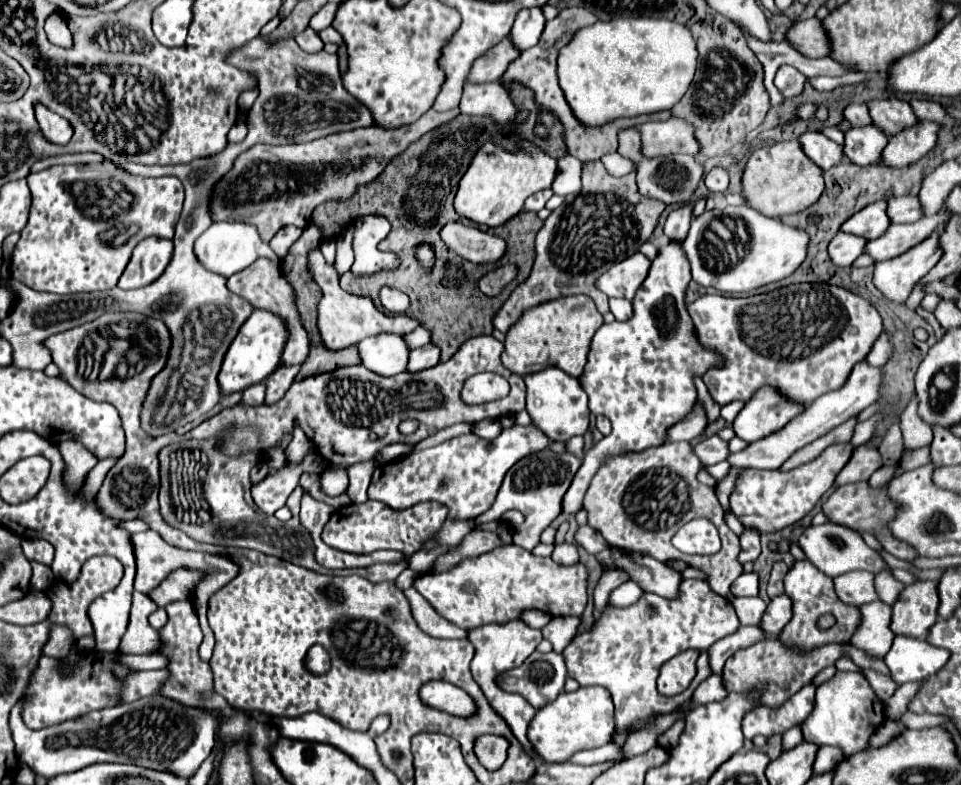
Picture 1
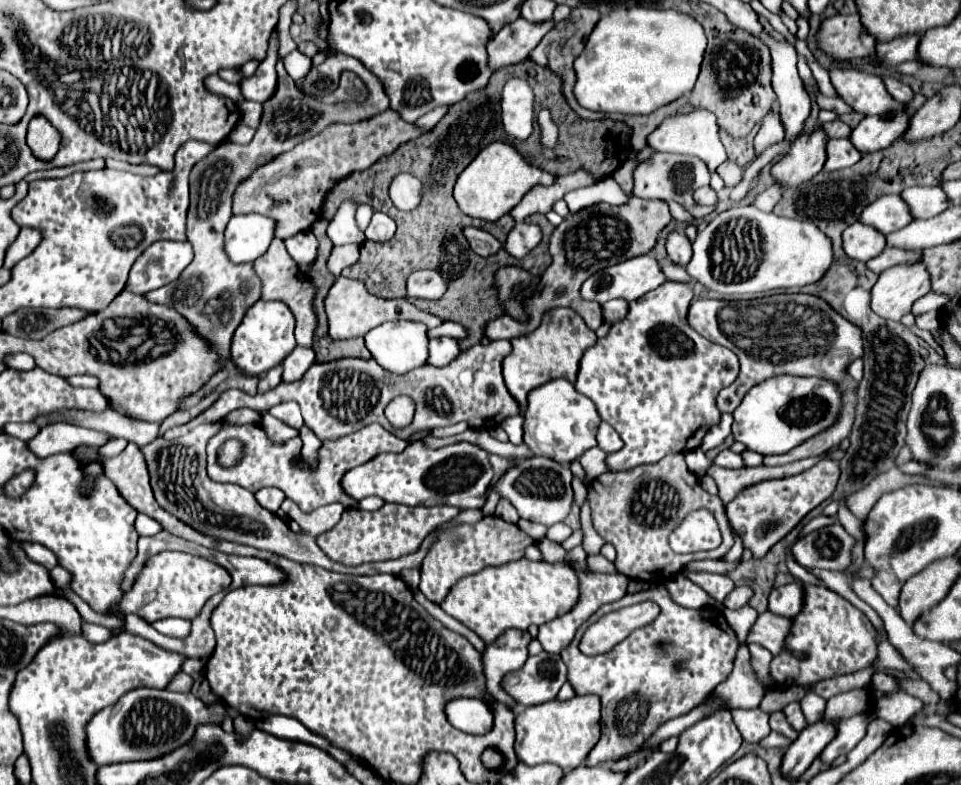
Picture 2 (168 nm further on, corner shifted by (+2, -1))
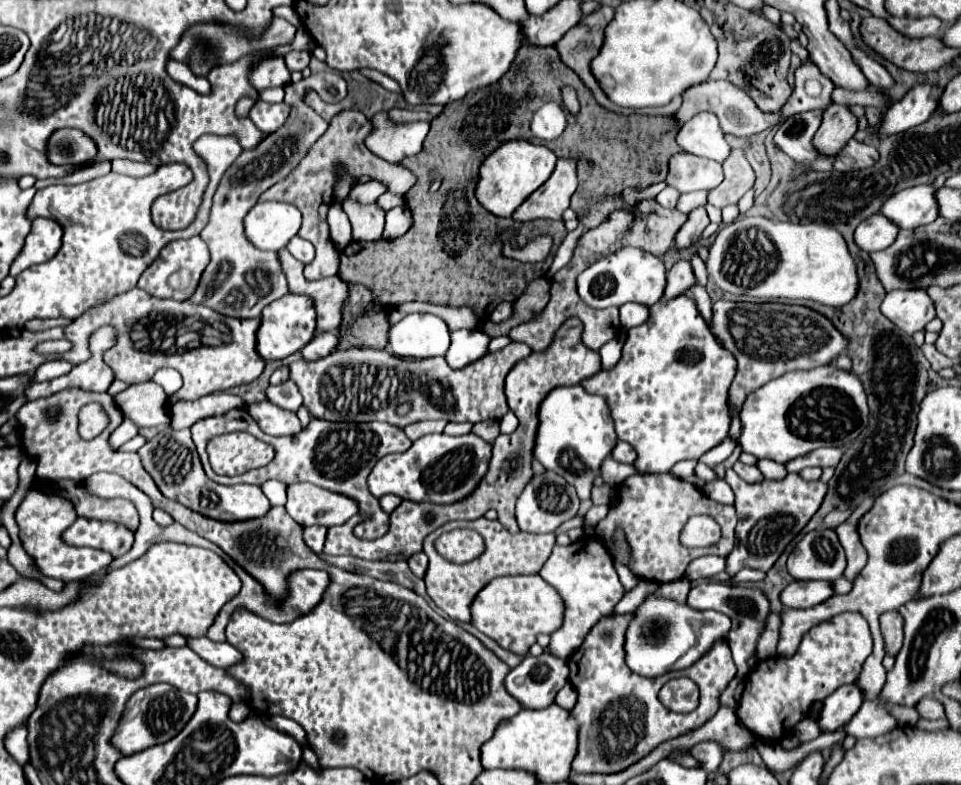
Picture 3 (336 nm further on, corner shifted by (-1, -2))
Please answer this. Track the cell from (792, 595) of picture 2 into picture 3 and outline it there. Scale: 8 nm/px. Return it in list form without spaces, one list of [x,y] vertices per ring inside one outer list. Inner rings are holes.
[[[793,581],[783,589],[781,601],[785,607],[809,609],[831,599],[833,595],[835,591],[829,581]]]

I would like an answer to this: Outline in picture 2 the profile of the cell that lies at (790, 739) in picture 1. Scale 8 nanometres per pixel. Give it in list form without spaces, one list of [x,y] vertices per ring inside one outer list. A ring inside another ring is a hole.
[[[798,702],[788,704],[788,706],[784,708],[784,714],[786,714],[788,724],[790,724],[796,732],[802,732],[802,730],[806,728],[806,720],[804,720],[804,714],[802,714],[802,710],[800,710]]]

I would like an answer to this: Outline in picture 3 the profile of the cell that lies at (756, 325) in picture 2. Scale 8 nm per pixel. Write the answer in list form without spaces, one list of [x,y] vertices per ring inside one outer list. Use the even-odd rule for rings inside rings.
[[[719,299],[713,303],[713,335],[723,341],[723,347],[729,349],[737,359],[737,375],[729,389],[729,401],[735,405],[735,413],[741,411],[745,397],[765,385],[767,381],[799,369],[813,369],[821,365],[833,363],[833,359],[845,351],[847,341],[843,335],[833,327],[827,317],[815,313],[813,309],[799,307],[799,305],[783,305],[783,303],[735,303]]]

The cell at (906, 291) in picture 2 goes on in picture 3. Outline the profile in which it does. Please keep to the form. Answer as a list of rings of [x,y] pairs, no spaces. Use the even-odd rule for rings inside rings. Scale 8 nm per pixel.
[[[905,289],[887,293],[881,303],[883,315],[907,335],[923,331],[935,319],[935,307],[923,289]]]

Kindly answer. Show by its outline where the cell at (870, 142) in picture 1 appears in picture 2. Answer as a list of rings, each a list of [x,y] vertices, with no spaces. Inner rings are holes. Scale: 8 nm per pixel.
[[[898,114],[898,116],[866,116],[850,134],[852,146],[858,148],[862,154],[876,152],[880,148],[888,148],[896,138],[904,134],[908,128],[908,114]]]

